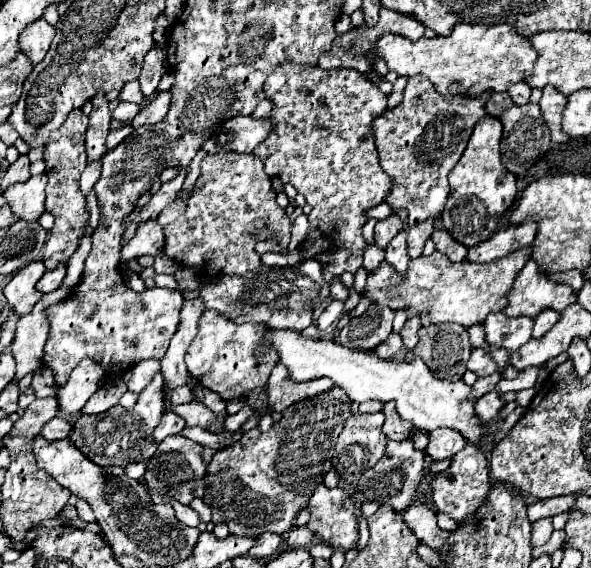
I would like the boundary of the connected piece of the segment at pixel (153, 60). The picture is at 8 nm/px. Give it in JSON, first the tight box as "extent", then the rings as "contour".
{"extent":[138,44,168,98],"contour":[[[158,44],[154,46],[146,58],[144,58],[144,64],[142,64],[142,74],[138,78],[140,82],[140,90],[146,98],[152,96],[158,88],[158,82],[160,78],[168,72],[168,62],[166,62],[166,46]]]}

